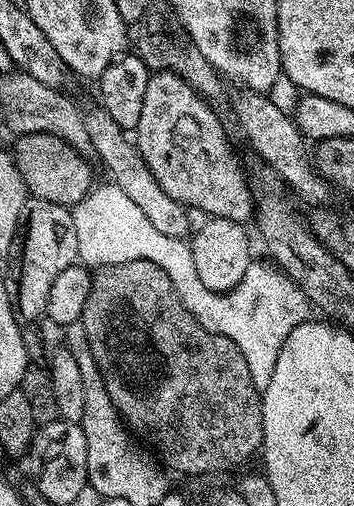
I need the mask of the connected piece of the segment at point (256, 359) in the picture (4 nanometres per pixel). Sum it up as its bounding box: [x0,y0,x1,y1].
[72,183,310,391]

